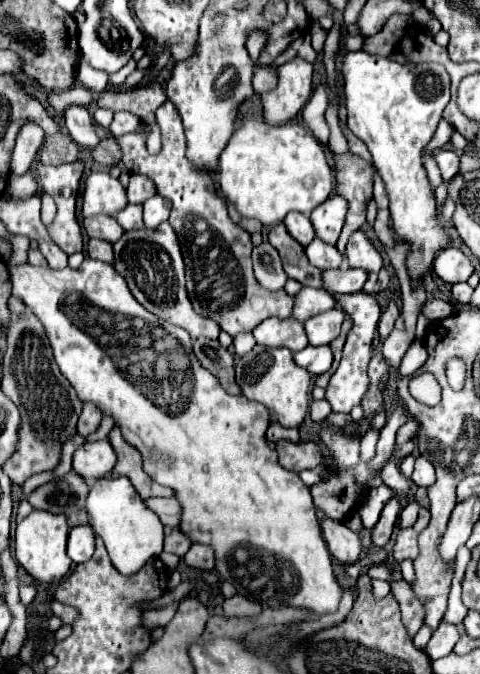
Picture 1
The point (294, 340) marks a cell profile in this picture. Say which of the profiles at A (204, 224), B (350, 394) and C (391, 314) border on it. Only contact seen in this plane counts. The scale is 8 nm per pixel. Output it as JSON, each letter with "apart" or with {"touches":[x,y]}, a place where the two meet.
{"A":{"touches":[270,317]},"B":"apart","C":"apart"}

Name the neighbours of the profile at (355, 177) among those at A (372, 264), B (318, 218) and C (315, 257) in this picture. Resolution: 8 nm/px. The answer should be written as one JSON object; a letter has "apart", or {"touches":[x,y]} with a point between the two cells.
{"A":{"touches":[348,239]},"B":{"touches":[345,214]},"C":{"touches":[339,251]}}

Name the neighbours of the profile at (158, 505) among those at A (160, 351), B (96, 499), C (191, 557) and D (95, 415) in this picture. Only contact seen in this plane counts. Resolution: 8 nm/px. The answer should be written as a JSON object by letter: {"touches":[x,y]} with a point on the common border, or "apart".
{"A":{"touches":[181,509]},"B":{"touches":[156,514]},"C":"apart","D":"apart"}

